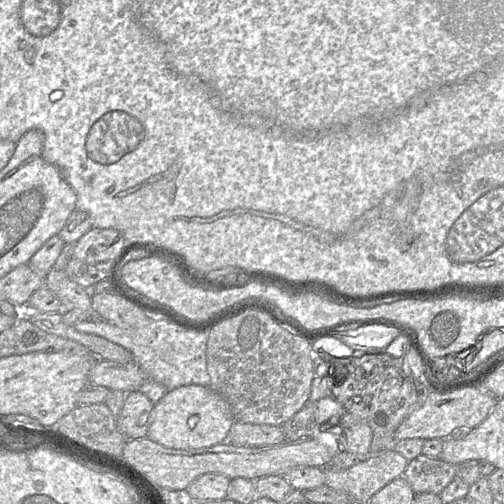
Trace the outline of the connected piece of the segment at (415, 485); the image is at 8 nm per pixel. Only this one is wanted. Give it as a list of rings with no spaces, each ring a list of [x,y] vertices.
[[[420,454],[408,462],[402,475],[415,494],[440,494],[456,476],[456,466],[441,458],[429,458]]]

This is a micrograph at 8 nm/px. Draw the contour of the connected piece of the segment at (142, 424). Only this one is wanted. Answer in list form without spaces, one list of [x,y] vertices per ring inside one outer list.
[[[139,390],[127,393],[117,419],[117,428],[127,440],[146,438],[154,404]]]

